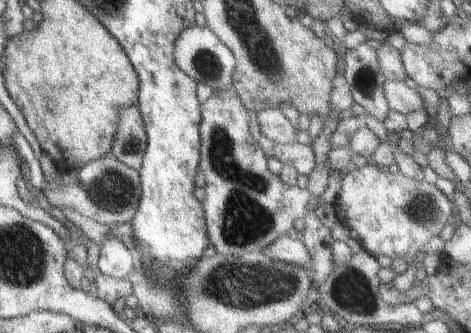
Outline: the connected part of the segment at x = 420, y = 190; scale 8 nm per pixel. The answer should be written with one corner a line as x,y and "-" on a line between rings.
375,166
352,167
352,170
343,175
337,184
339,184
339,190
337,190
332,203
335,208
337,222
349,229
352,237
366,254
373,256
377,254
386,255
393,262
395,258
401,258
404,268
411,265
416,270
417,266
421,266
421,258
415,256
417,250
426,240
432,236
438,236
445,224
448,223
447,218
452,212
451,202
434,184
425,181
417,182
417,180
407,178
397,172
395,174
388,171
381,172

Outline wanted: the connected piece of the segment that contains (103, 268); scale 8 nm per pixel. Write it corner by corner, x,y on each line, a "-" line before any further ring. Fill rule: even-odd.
107,238
99,246
95,272
109,278
125,279
131,272
133,255
131,250
117,238

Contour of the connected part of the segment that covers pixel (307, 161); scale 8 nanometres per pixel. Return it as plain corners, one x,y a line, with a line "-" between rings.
262,135
256,140
257,145
264,155
274,157
283,163
290,163
296,168
299,175
311,177
315,166
315,154
310,145
305,146
294,142
289,145
281,145
265,139

